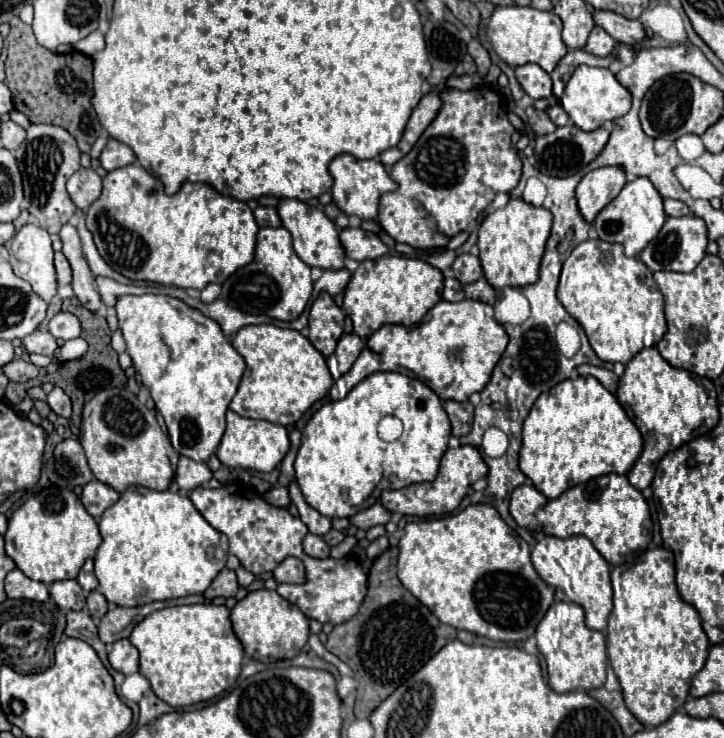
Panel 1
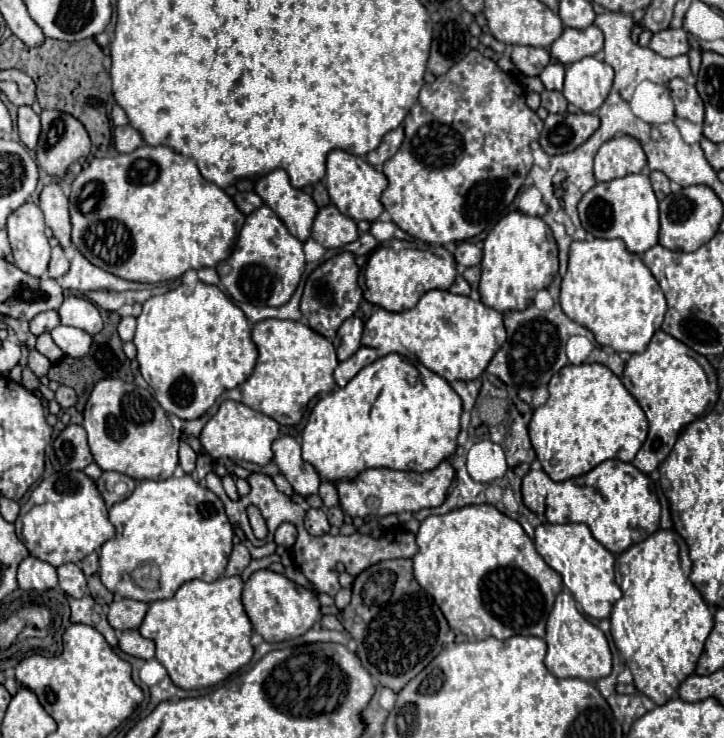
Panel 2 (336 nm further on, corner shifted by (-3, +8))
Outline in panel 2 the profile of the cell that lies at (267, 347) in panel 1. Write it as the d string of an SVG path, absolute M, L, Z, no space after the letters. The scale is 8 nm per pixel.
M264 319L252 327L252 341L256 343L260 355L250 379L236 389L224 391L208 412L199 419L184 421L175 415L169 415L176 432L184 432L198 438L208 419L216 413L220 403L226 399L244 403L250 409L272 417L276 423L290 427L302 419L302 413L312 397L320 393L328 393L336 387L334 369L338 365L338 359L336 359L334 345L320 333L312 331L308 325L300 321Z

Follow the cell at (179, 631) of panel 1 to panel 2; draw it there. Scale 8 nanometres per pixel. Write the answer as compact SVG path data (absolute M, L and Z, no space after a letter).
M240 575L220 577L212 583L192 579L174 597L150 603L138 631L156 643L156 659L166 667L174 685L182 689L212 687L252 659L252 623L240 601L242 587L244 581Z

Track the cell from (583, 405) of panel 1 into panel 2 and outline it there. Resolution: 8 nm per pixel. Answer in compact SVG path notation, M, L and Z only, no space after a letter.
M600 363L566 365L548 383L550 397L530 421L532 447L552 481L586 475L608 459L632 461L648 435L648 419L622 381Z

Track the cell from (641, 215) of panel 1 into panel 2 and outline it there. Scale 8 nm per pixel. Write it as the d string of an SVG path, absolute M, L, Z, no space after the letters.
M632 173L606 183L596 183L578 203L578 213L584 231L602 239L624 239L630 253L642 255L658 243L658 199L652 191L648 175Z

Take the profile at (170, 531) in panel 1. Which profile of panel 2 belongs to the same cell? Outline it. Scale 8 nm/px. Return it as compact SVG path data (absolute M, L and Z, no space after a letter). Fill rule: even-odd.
M184 475L182 479L170 477L164 481L140 481L130 497L110 507L110 521L116 527L116 537L104 543L100 549L98 575L108 591L128 599L152 603L158 599L170 599L176 589L190 579L216 581L222 577L222 571L226 569L228 557L232 553L234 533L230 521L226 519L222 501L190 475ZM144 561L154 561L160 569L160 587L156 591L144 591L132 583L130 573Z

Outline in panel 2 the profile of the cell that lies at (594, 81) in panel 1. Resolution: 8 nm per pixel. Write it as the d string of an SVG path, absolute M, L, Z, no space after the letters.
M584 57L566 67L562 95L574 107L582 109L584 113L592 113L608 97L612 81L614 81L614 71L610 65L594 57Z

